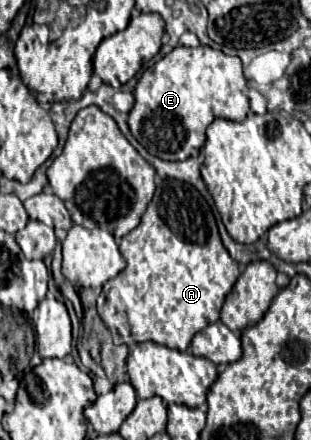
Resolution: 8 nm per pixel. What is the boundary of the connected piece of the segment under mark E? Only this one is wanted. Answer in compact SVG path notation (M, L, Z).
M178 45L164 59L148 67L134 89L134 97L136 97L136 103L128 117L130 131L136 137L136 141L146 147L150 155L156 155L164 161L184 161L188 157L198 157L206 141L206 129L214 119L222 117L230 121L244 121L246 115L250 113L248 83L242 75L240 59L224 55L222 51L216 51L204 45L194 49Z

